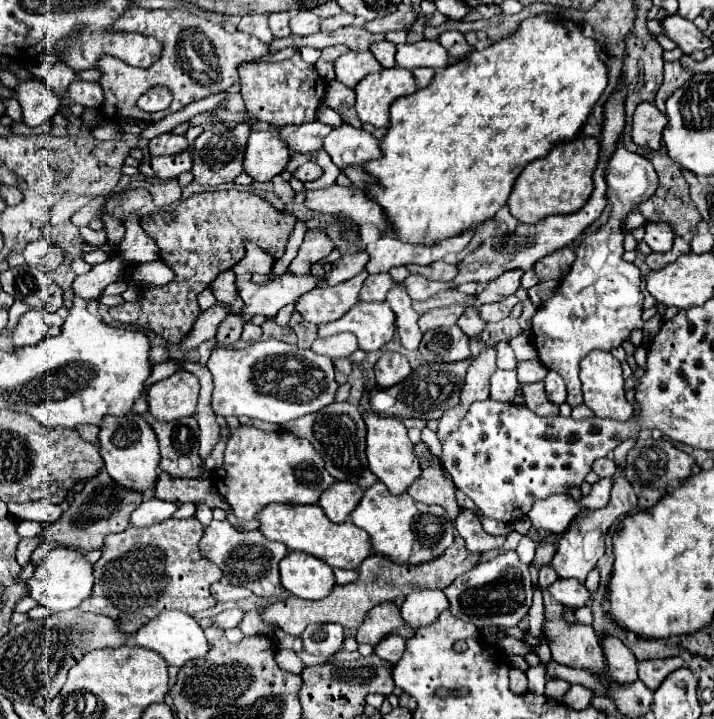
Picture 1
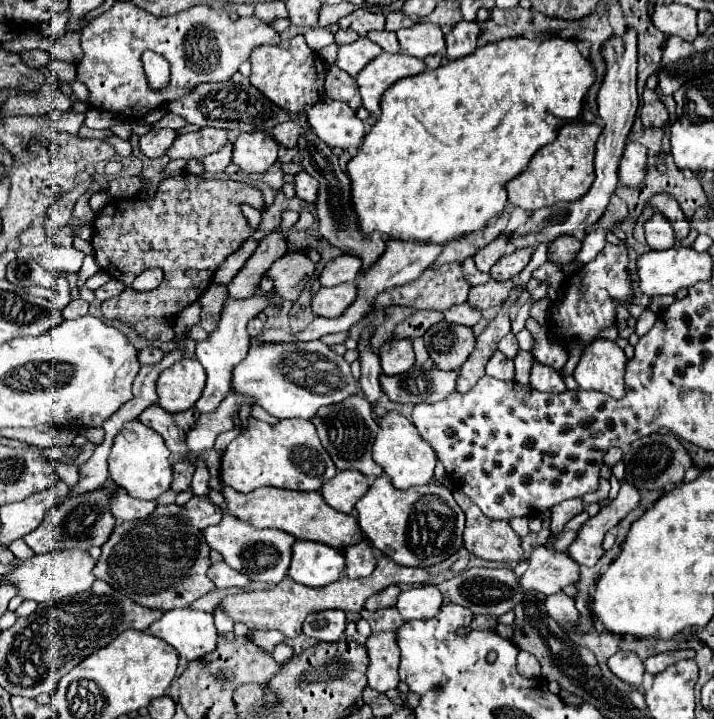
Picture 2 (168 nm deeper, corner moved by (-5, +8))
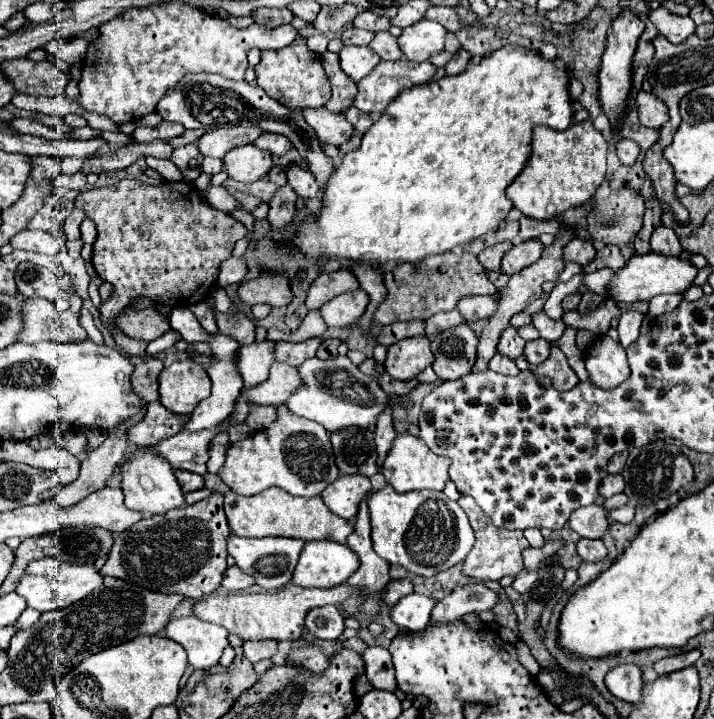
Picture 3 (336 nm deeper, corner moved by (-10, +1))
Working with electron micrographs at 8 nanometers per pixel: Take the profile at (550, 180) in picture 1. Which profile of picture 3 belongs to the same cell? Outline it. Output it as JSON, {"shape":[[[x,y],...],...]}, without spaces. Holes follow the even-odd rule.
{"shape":[[[590,119],[574,123],[564,131],[536,127],[532,159],[522,175],[518,175],[518,179],[506,189],[506,195],[516,209],[534,219],[552,219],[570,207],[590,203],[596,189],[606,179],[606,151],[608,143],[604,135],[594,129]]]}

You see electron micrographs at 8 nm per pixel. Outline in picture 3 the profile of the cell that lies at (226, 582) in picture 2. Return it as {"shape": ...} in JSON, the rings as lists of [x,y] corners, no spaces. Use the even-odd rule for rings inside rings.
{"shape":[[[228,567],[224,571],[224,579],[222,579],[222,587],[228,591],[246,591],[250,585],[254,585],[252,575],[246,575],[244,571],[240,571],[240,567]]]}

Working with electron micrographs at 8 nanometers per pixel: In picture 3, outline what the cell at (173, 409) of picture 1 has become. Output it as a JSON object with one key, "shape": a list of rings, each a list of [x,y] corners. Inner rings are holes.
{"shape":[[[192,359],[176,361],[160,377],[160,403],[172,413],[190,415],[210,395],[210,379],[202,365]]]}

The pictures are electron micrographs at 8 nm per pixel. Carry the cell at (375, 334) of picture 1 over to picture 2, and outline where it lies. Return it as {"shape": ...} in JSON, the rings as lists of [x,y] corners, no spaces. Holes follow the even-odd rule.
{"shape":[[[389,240],[387,248],[383,252],[383,256],[373,264],[373,268],[367,268],[363,274],[359,274],[357,280],[357,300],[339,316],[339,318],[319,318],[315,316],[315,320],[303,330],[303,332],[283,332],[283,330],[263,330],[259,336],[251,338],[251,346],[257,344],[277,344],[277,342],[309,342],[309,340],[317,340],[323,334],[331,334],[331,332],[347,332],[355,322],[363,320],[367,312],[371,312],[375,296],[383,290],[389,290],[393,286],[401,286],[401,284],[409,284],[413,282],[427,266],[431,266],[435,262],[435,258],[439,256],[441,246],[437,244],[413,244],[413,242],[403,242],[403,240]]]}

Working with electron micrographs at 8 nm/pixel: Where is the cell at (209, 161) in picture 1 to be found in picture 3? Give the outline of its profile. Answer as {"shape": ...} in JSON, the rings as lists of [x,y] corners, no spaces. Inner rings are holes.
{"shape":[[[204,157],[202,165],[200,165],[200,169],[202,169],[204,173],[208,173],[208,175],[220,173],[222,167],[224,167],[224,161],[222,161],[222,159],[212,159],[212,157]]]}

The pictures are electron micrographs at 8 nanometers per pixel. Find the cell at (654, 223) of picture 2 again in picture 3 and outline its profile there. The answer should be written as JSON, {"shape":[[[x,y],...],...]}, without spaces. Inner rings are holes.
{"shape":[[[660,225],[660,227],[654,229],[652,239],[650,239],[650,247],[656,253],[674,255],[674,257],[678,257],[684,251],[682,245],[680,245],[680,241],[678,241],[678,237],[676,237],[676,233],[674,233],[674,229],[664,227],[664,225]]]}

